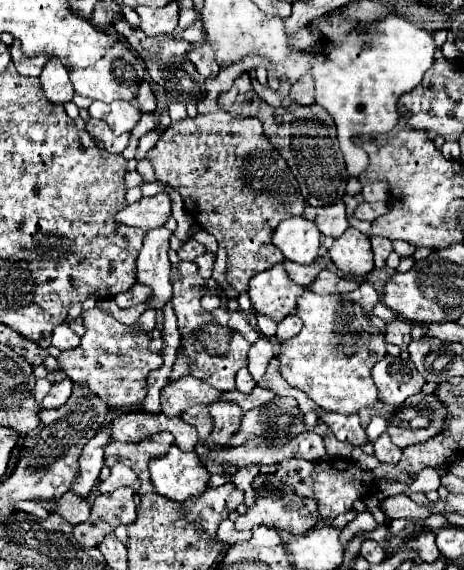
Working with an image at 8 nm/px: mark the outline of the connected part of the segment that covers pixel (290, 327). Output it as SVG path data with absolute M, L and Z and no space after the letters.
M289 315L277 325L277 335L275 337L277 337L277 341L285 341L285 339L295 337L299 331L301 331L301 319L297 315Z

